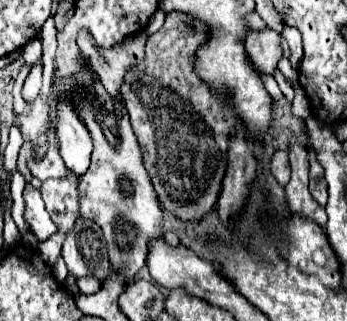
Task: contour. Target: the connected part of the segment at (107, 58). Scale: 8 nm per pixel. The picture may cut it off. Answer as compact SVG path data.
M140 32L128 38L124 46L116 46L112 50L98 50L90 34L80 34L78 38L80 50L84 50L84 56L90 58L90 64L96 70L102 86L114 98L120 98L120 88L124 86L124 78L130 72L130 68L144 62L146 40L148 34Z

